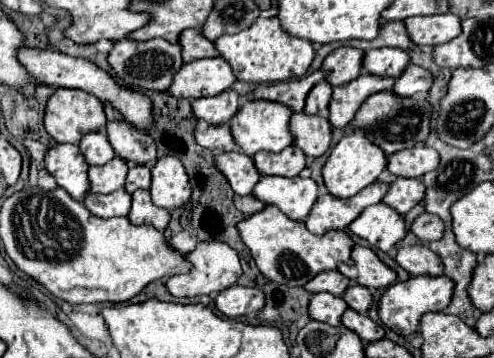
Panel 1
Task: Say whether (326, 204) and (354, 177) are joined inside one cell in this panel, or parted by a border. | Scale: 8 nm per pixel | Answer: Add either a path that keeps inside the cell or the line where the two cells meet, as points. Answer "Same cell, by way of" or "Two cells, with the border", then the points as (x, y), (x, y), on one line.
Two cells, with the border (326, 192), (329, 192), (333, 197), (346, 199), (354, 197), (367, 185), (372, 185), (375, 181), (382, 178)

